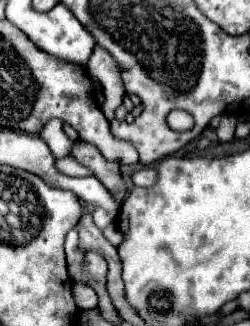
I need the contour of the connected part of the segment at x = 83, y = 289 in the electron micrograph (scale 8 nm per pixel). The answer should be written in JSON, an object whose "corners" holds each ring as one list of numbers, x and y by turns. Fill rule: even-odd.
{"corners":[[74,284,74,300,76,300,76,306,80,310,96,308,96,304,98,304,96,292,90,286,86,286,86,284]]}

